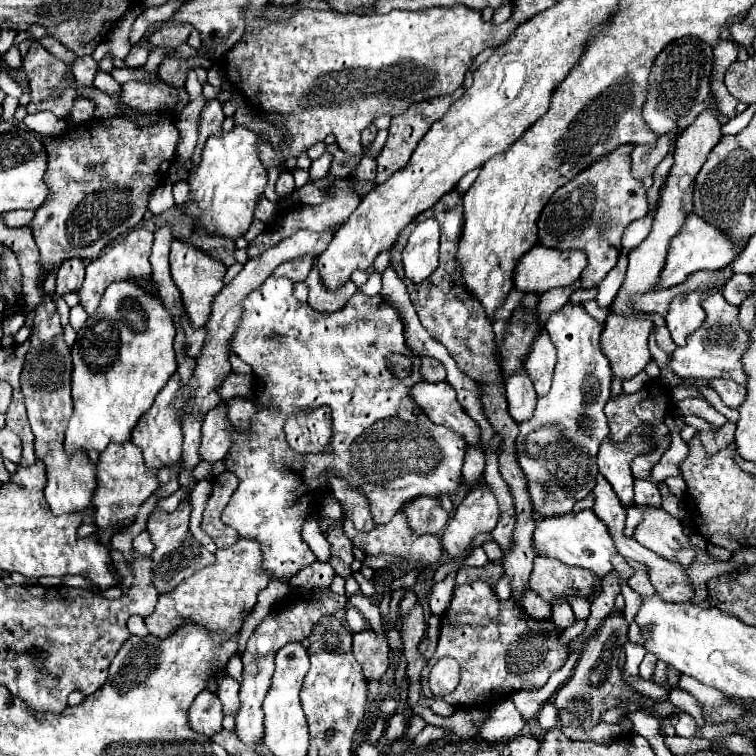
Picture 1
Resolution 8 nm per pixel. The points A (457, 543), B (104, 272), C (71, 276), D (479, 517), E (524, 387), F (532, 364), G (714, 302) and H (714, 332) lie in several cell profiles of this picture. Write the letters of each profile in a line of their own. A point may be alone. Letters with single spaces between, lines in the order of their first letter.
A D
B
C
E
F
G H

